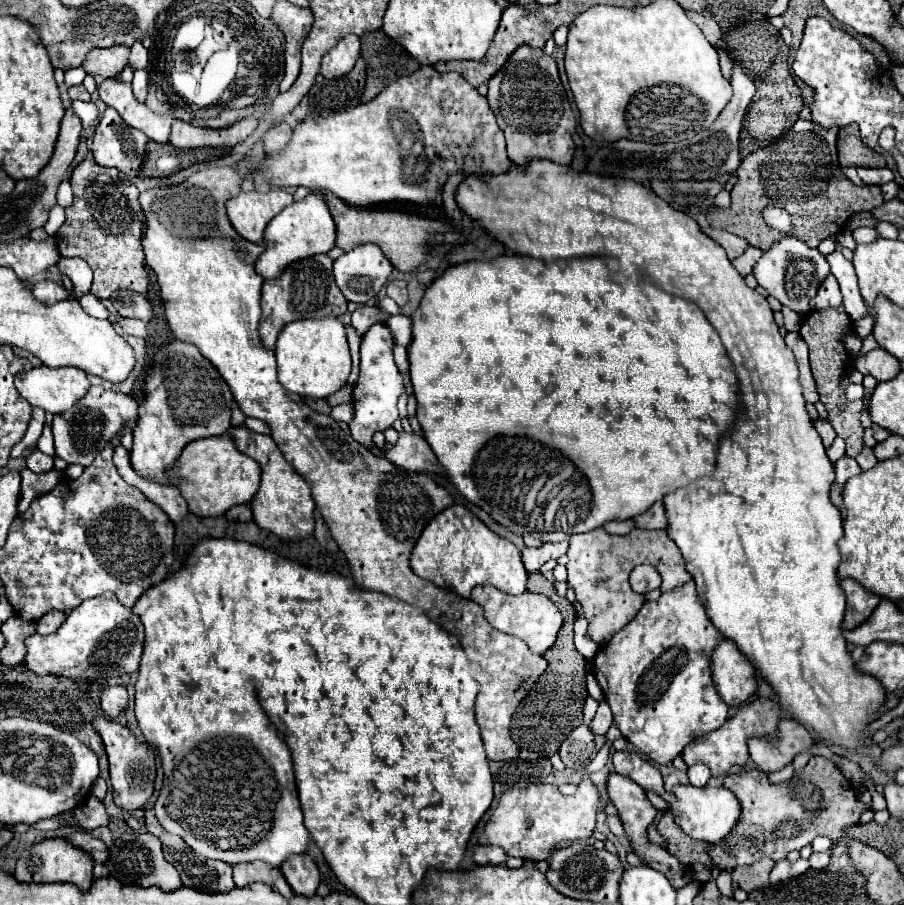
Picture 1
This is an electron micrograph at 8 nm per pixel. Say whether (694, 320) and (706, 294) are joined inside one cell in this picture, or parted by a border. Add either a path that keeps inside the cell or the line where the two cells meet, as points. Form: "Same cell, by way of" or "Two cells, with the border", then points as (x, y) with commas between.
Two cells, with the border (651, 284), (658, 286), (673, 296), (680, 296), (694, 302), (704, 312), (706, 319), (712, 324), (712, 327), (718, 332), (727, 354), (732, 360)

